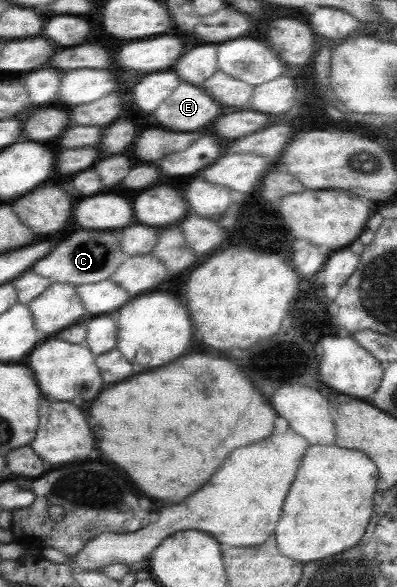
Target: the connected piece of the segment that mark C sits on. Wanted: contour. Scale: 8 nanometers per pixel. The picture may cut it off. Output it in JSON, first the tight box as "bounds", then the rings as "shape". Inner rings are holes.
{"bounds":[31,230,124,286],"shape":[[[77,230],[69,234],[63,242],[59,242],[57,248],[51,248],[42,259],[33,264],[31,270],[52,283],[79,286],[96,283],[111,276],[124,257],[123,251],[119,249],[119,239],[111,232]]]}

